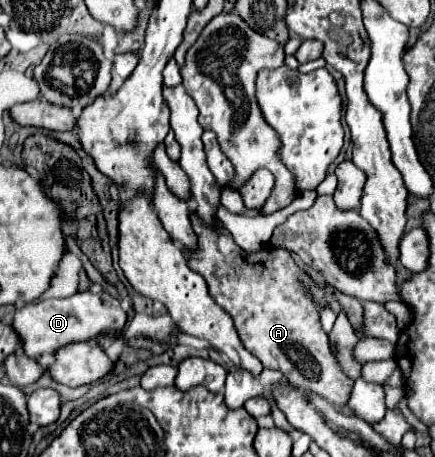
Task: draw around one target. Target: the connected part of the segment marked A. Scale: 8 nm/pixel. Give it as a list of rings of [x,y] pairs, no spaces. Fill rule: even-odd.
[[[193,213],[193,229],[197,229],[199,235],[199,249],[189,259],[189,267],[207,281],[209,295],[217,301],[217,305],[221,305],[233,317],[245,349],[253,353],[263,363],[263,367],[279,369],[289,381],[289,385],[301,391],[315,391],[333,405],[345,405],[353,383],[349,381],[349,377],[345,377],[345,373],[341,373],[341,369],[337,369],[337,365],[333,365],[333,357],[329,357],[329,337],[321,329],[319,309],[317,309],[317,303],[327,305],[323,289],[319,289],[311,281],[311,277],[305,275],[295,265],[289,251],[285,249],[267,247],[259,253],[245,253],[241,247],[235,245],[233,237],[219,221],[215,221],[213,225],[203,225],[203,221],[195,213]],[[303,285],[311,285],[315,301],[305,297]]]

